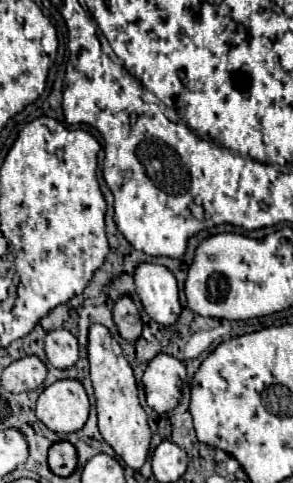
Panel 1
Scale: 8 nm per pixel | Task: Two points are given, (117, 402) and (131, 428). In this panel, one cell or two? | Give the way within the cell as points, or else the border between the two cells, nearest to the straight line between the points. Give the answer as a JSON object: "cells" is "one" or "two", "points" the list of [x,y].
{"cells":"one","points":[[131,414]]}

